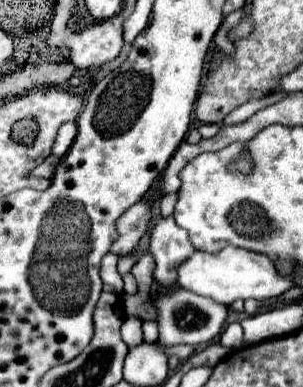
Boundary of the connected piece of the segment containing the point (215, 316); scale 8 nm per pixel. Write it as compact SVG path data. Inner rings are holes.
M174 287L170 291L166 291L164 295L152 299L152 305L156 307L158 313L158 327L160 327L160 337L158 341L162 345L182 345L182 343L190 343L190 345L198 345L198 343L208 343L212 341L228 315L226 305L218 305L216 301L210 301L208 297L200 297L188 289L182 287Z

